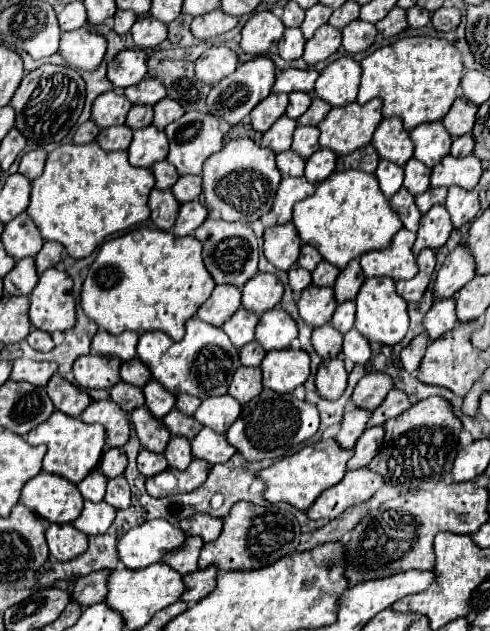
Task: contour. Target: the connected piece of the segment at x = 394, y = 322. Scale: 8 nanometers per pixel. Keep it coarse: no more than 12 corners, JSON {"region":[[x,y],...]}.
{"region":[[390,277],[366,279],[356,329],[380,345],[408,331],[406,301]]}

